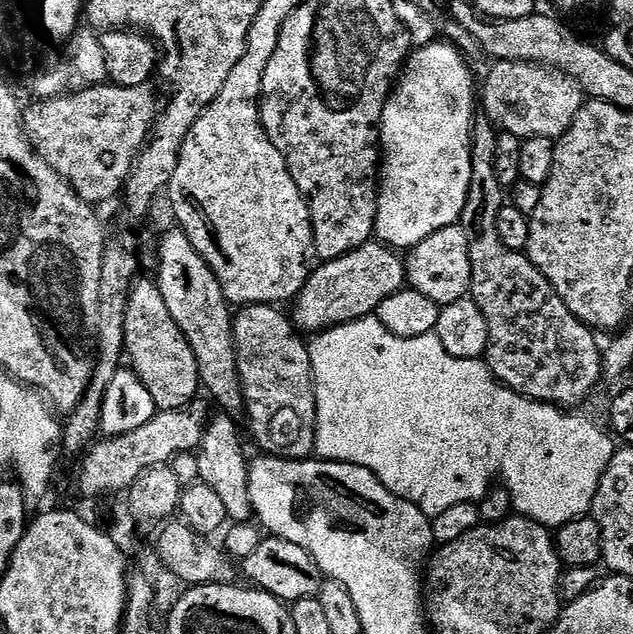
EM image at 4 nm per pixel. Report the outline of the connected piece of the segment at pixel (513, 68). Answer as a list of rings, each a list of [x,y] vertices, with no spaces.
[[[497,60],[492,66],[484,76],[484,88],[482,84],[483,115],[487,116],[500,132],[508,132],[521,142],[530,138],[550,138],[555,141],[564,135],[565,130],[574,122],[578,110],[586,102],[580,87],[555,70],[518,61]]]

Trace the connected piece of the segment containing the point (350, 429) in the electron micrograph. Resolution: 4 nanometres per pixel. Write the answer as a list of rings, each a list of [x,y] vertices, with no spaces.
[[[375,315],[365,316],[363,320],[352,320],[349,324],[337,324],[334,328],[325,328],[311,337],[308,353],[312,363],[312,383],[316,389],[316,444],[314,452],[319,459],[337,460],[343,464],[357,464],[368,468],[390,491],[400,499],[418,506],[424,515],[433,518],[450,506],[459,503],[476,504],[489,494],[492,480],[500,476],[504,483],[503,491],[511,500],[511,507],[518,510],[519,515],[526,516],[536,524],[543,524],[549,529],[560,528],[566,522],[578,520],[589,515],[592,507],[592,495],[596,492],[598,482],[612,460],[613,437],[603,432],[588,416],[579,416],[579,411],[565,410],[554,404],[542,404],[539,400],[530,400],[520,396],[514,390],[500,383],[483,359],[467,360],[454,358],[454,354],[446,354],[446,346],[436,337],[435,332],[422,334],[422,338],[398,338],[382,326]]]

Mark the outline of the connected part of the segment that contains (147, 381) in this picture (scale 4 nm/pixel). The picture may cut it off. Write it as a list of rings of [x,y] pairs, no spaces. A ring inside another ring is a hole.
[[[138,279],[131,285],[124,318],[124,349],[132,371],[146,386],[157,411],[185,409],[200,392],[197,362],[185,342],[180,328],[174,323],[160,288],[151,279]]]

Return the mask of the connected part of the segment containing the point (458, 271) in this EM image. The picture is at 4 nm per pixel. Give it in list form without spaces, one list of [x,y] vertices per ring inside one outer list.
[[[451,224],[438,230],[438,234],[430,234],[430,238],[410,249],[407,256],[406,284],[418,294],[426,294],[426,298],[443,306],[465,299],[471,293],[470,250],[466,246],[466,234],[459,224]]]

